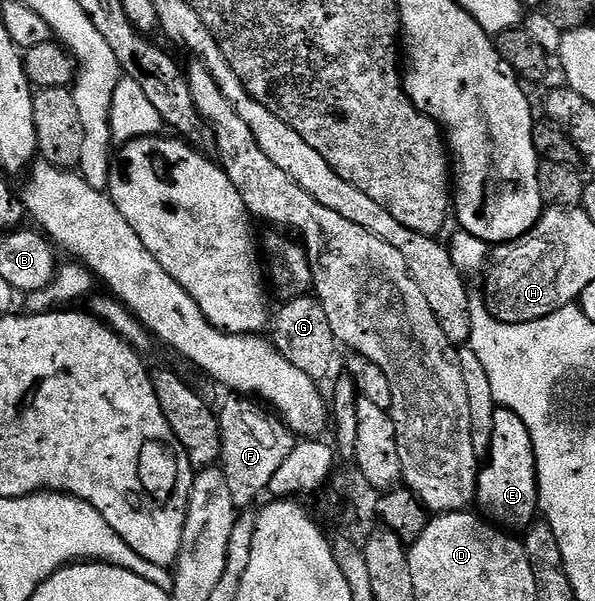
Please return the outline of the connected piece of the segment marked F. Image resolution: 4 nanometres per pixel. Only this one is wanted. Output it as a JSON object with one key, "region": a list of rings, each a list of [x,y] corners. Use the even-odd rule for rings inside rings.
{"region":[[[245,394],[230,395],[230,400],[219,408],[221,421],[221,458],[219,466],[227,474],[228,485],[231,486],[231,498],[235,498],[238,510],[249,510],[253,503],[269,491],[271,478],[275,478],[275,470],[283,466],[287,454],[291,454],[295,443],[295,433],[276,411],[270,410],[260,399],[250,398]]]}

